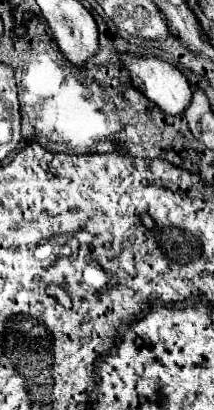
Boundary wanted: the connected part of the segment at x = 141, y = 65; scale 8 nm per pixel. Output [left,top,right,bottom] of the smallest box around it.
[120,52,192,116]

